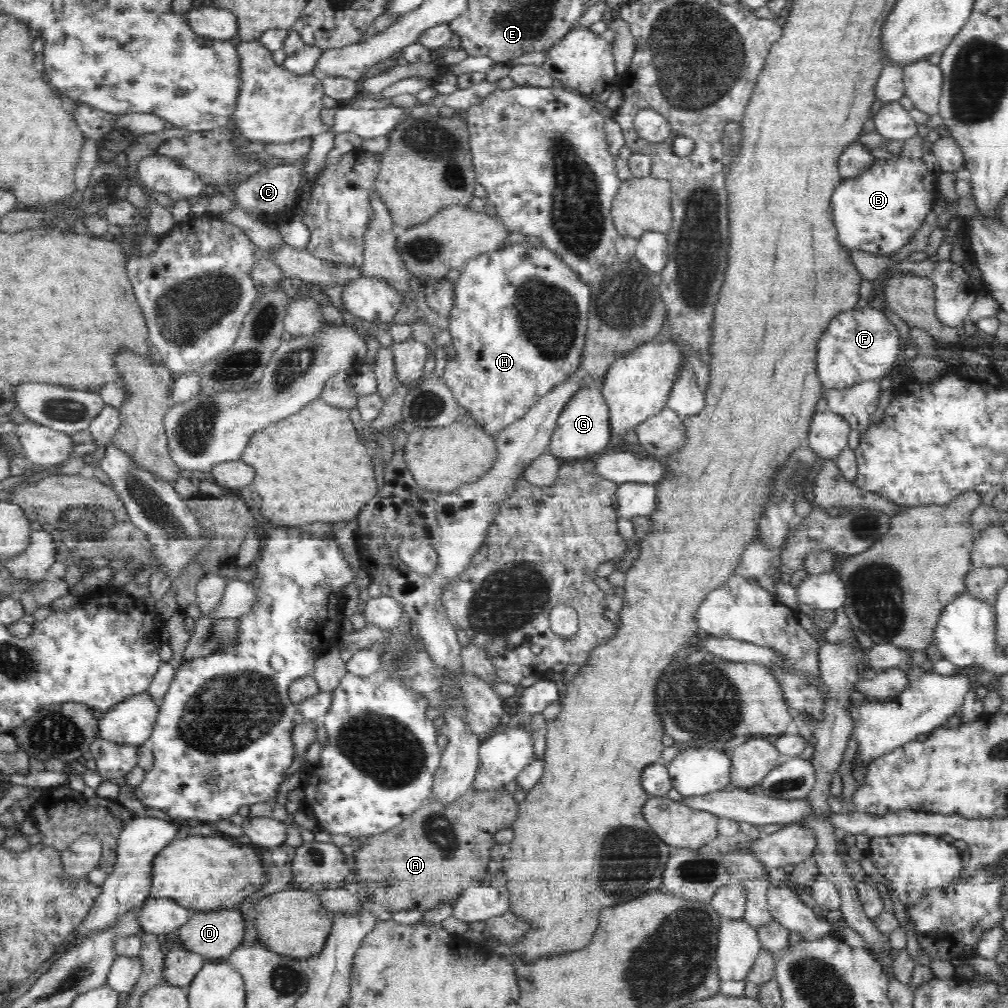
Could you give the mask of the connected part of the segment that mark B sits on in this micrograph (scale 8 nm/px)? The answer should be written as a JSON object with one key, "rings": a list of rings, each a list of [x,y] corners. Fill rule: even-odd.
{"rings":[[[905,154],[892,159],[876,158],[873,166],[861,176],[844,179],[830,198],[834,226],[842,246],[890,256],[908,244],[935,203],[936,176],[930,174],[922,158]]]}

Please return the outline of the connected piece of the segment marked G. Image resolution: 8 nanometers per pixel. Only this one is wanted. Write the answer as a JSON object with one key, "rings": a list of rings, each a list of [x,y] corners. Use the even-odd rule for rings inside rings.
{"rings":[[[591,385],[578,391],[558,416],[548,452],[558,458],[591,458],[602,453],[612,438],[609,416],[609,408],[600,389]]]}

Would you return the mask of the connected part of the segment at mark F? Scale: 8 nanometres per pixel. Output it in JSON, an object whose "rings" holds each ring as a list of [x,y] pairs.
{"rings":[[[853,307],[830,320],[818,342],[816,371],[824,388],[850,388],[865,380],[893,375],[902,346],[900,332],[883,311]]]}

